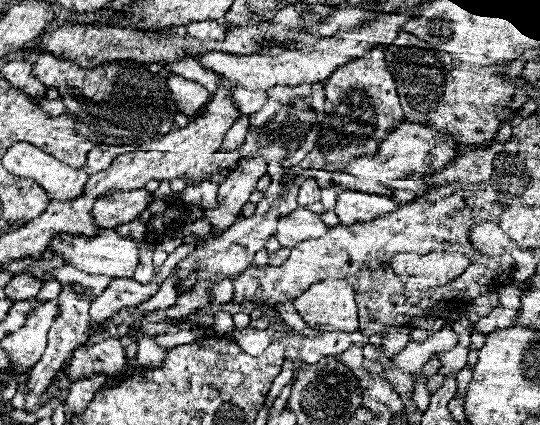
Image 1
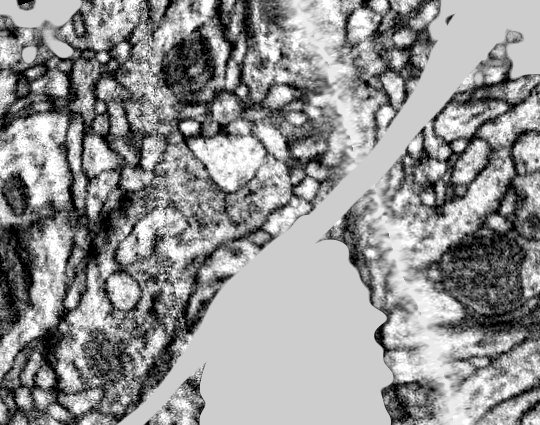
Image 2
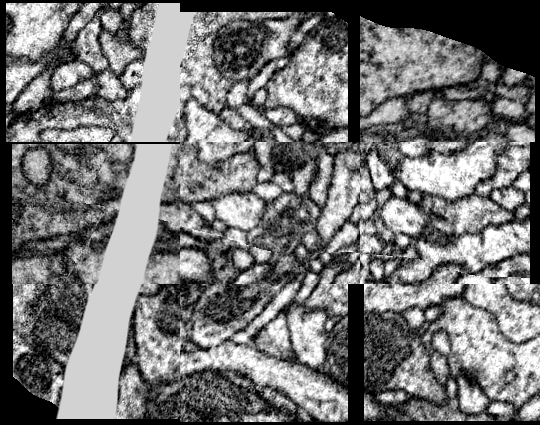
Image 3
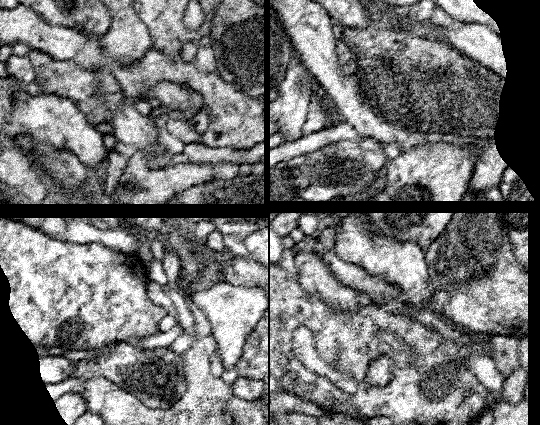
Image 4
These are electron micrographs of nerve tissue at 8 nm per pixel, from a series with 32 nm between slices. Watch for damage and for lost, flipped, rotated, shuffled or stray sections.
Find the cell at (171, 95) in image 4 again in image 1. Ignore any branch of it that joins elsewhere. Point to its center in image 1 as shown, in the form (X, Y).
(118, 208)

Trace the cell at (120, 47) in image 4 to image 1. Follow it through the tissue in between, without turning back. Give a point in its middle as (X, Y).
(64, 183)

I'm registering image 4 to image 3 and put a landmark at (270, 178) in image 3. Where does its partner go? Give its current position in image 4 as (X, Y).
(222, 249)

